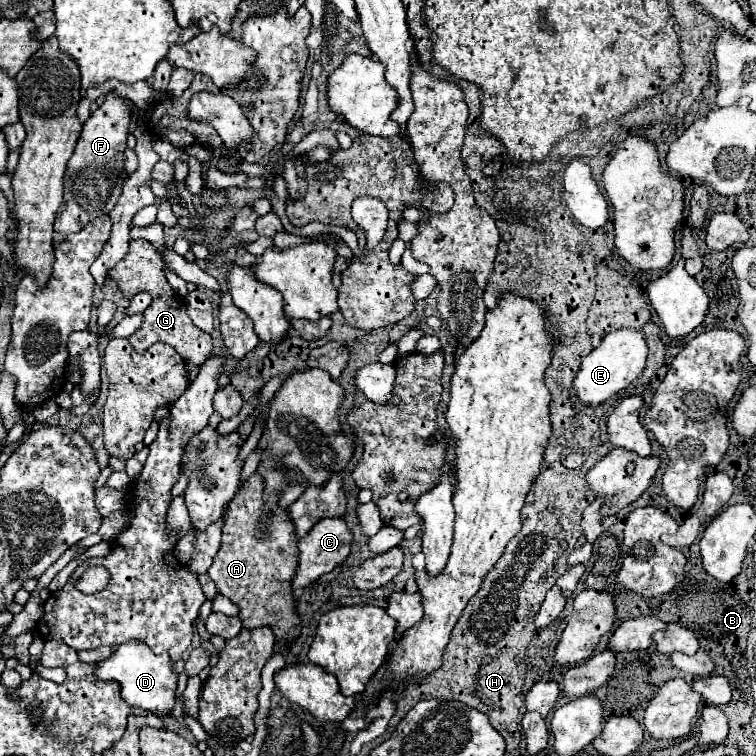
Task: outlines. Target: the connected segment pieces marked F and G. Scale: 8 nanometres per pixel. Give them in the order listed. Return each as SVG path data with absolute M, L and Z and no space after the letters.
M108 94L104 104L84 122L82 134L72 158L68 160L64 176L64 212L58 212L54 222L54 230L60 236L82 230L94 218L108 214L118 202L118 196L122 194L122 184L128 178L128 174L124 172L124 150L130 122L130 102L116 94Z
M130 240L130 248L128 254L108 272L110 278L116 282L118 290L126 296L132 298L134 294L140 292L148 292L152 296L152 304L144 310L144 320L142 326L128 338L132 348L142 354L146 352L148 346L156 344L156 342L166 342L170 344L174 350L178 350L182 354L182 358L187 363L192 363L196 366L202 366L204 360L210 356L212 352L212 340L210 334L206 334L204 330L196 328L190 320L190 316L186 314L186 302L182 296L178 296L168 280L166 280L166 272L164 272L164 264L160 254L156 252L156 248L146 242L146 240Z

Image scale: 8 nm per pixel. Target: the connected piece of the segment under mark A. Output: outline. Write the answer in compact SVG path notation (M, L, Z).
M252 474L228 504L222 528L222 546L208 570L218 592L228 596L240 608L244 628L268 624L276 636L276 652L284 642L292 642L300 634L300 618L296 614L294 590L290 580L298 566L298 548L288 512L278 508L276 496L262 492L264 482Z

